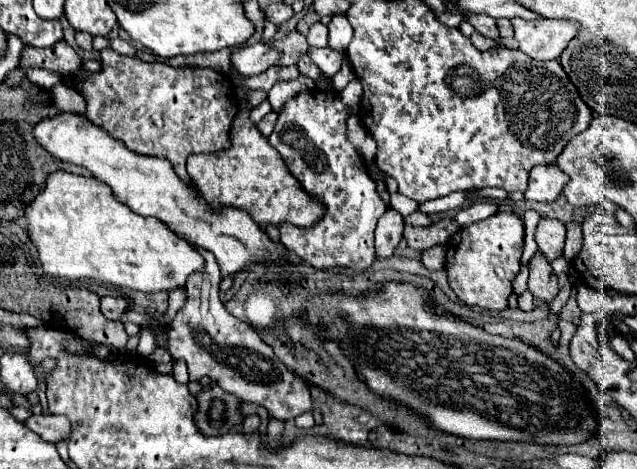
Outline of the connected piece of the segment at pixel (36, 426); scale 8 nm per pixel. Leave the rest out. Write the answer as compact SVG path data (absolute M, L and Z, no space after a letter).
M31 415L27 421L31 431L41 435L49 443L57 443L61 439L69 439L71 425L63 415Z

